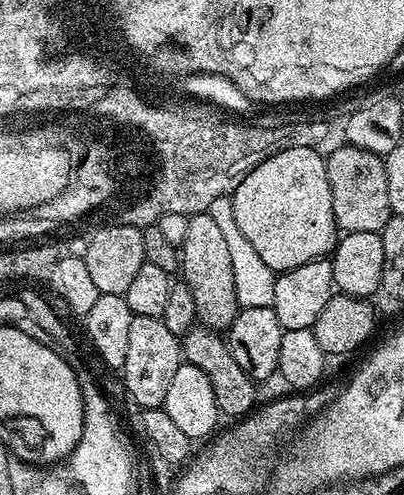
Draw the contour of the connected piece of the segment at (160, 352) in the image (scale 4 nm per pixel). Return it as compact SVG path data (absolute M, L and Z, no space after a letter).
M134 315L128 331L128 357L124 359L120 377L138 408L157 410L165 407L168 387L172 384L176 368L180 368L183 361L179 335L173 334L162 318Z

